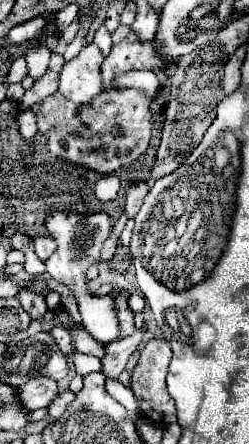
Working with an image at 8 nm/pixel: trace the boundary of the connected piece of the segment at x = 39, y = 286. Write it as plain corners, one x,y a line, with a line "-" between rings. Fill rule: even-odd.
42,279
26,281
24,285
18,285
18,289
20,289
20,291
34,291
34,293
38,293
38,295
42,295
42,297
46,297
46,295
50,293
48,283
46,283
46,281
42,281

